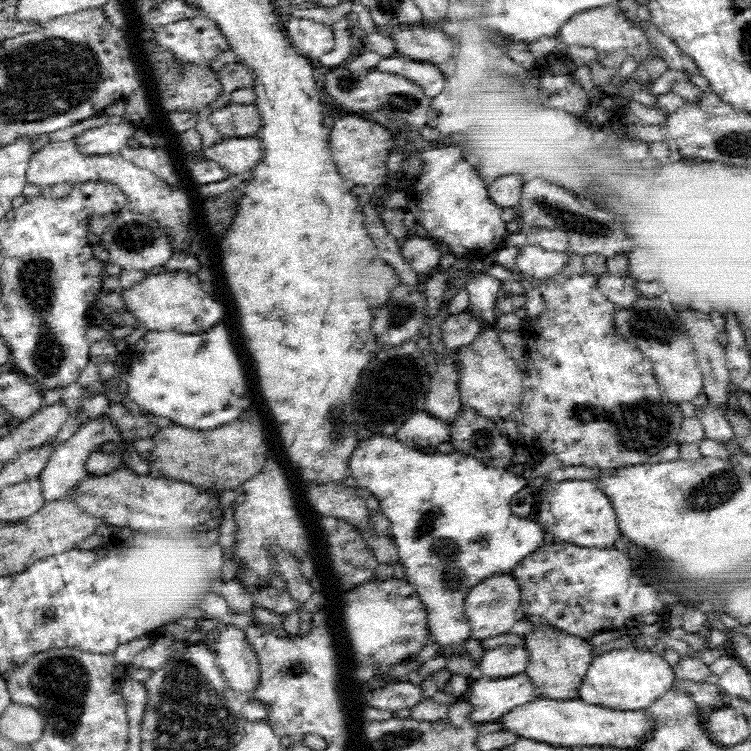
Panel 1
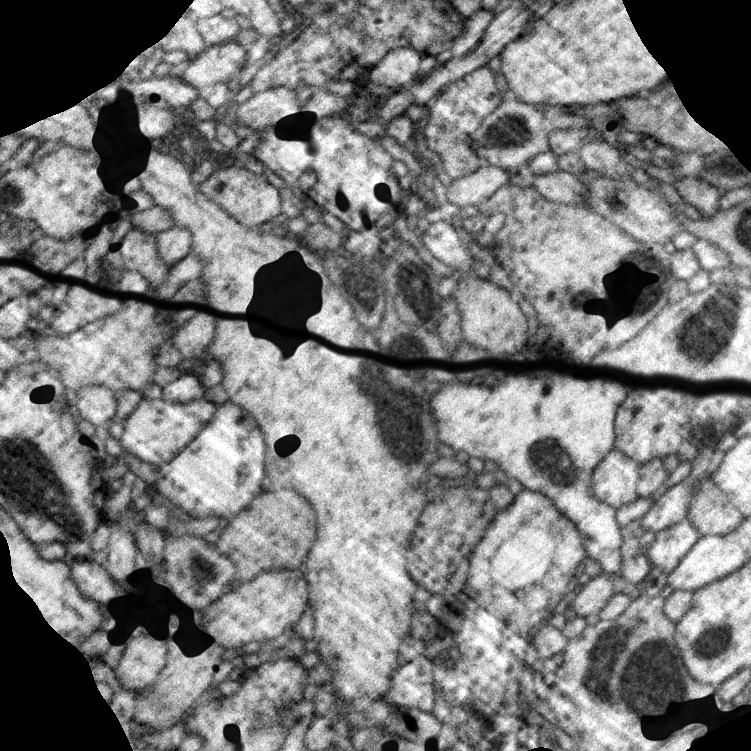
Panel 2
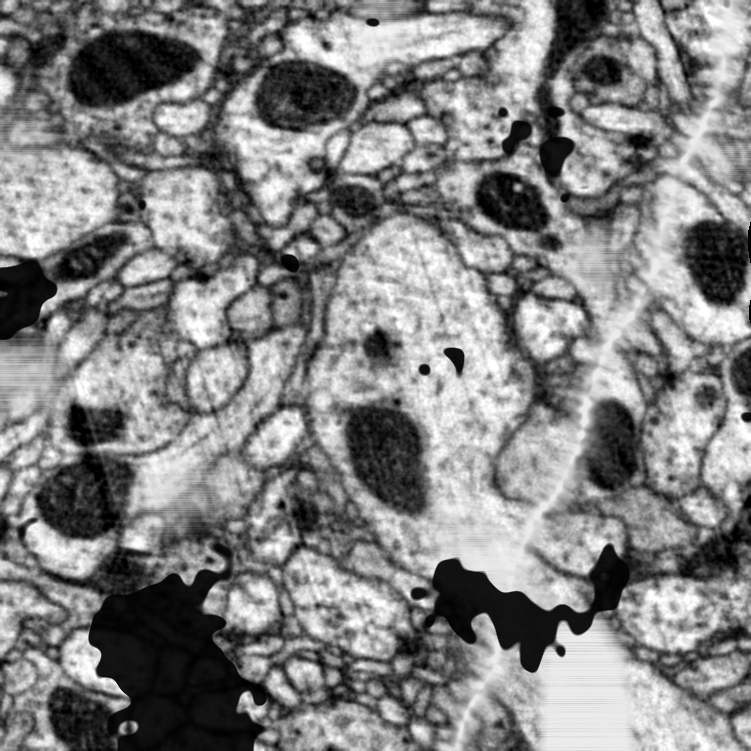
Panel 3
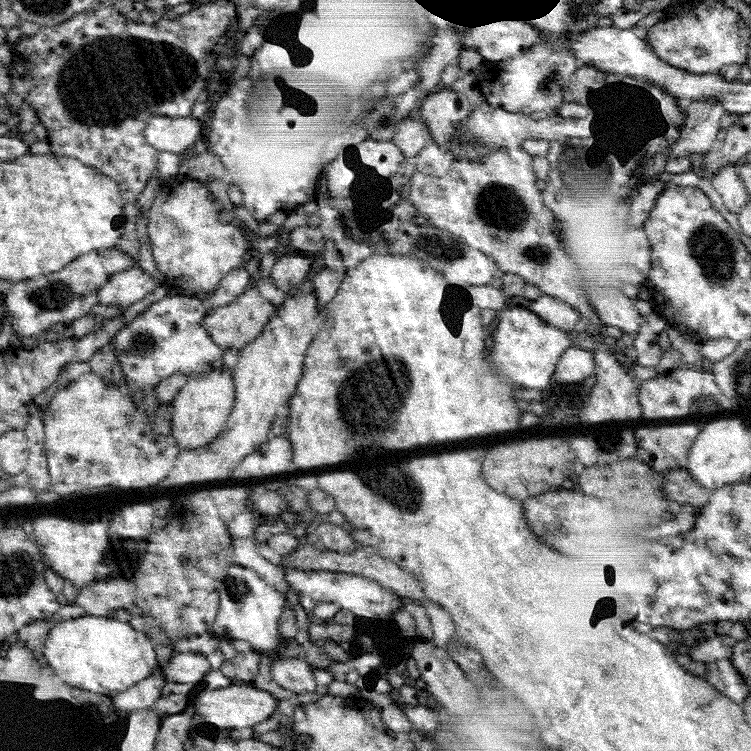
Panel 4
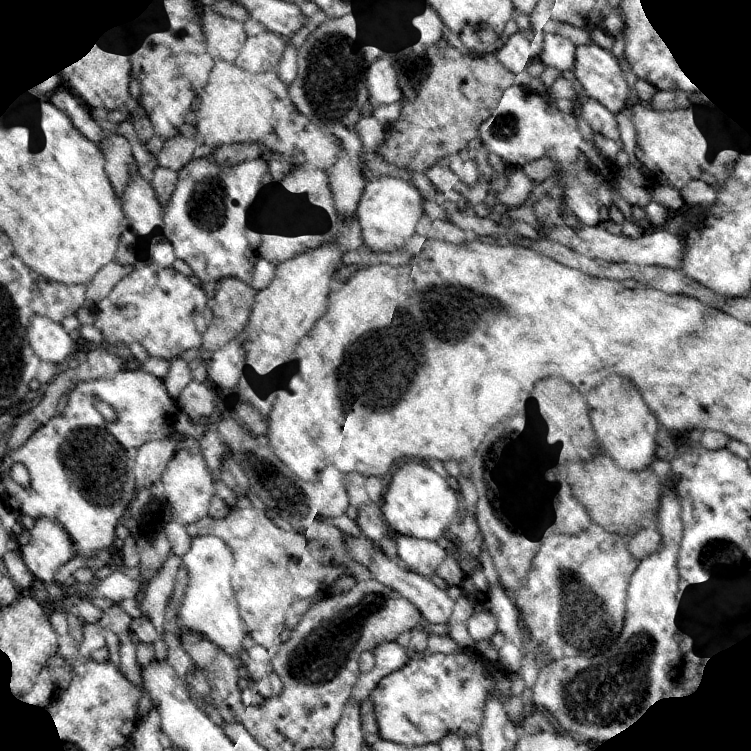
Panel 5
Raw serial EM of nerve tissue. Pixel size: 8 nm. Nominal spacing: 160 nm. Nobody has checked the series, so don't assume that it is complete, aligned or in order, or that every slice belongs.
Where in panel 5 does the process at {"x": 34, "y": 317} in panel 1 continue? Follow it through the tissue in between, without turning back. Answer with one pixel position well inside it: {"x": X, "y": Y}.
{"x": 432, "y": 697}

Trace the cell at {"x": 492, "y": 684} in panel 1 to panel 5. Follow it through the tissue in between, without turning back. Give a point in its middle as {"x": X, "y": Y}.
{"x": 517, "y": 54}

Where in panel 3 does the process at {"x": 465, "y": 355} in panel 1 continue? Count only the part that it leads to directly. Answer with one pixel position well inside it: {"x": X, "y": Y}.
{"x": 215, "y": 375}

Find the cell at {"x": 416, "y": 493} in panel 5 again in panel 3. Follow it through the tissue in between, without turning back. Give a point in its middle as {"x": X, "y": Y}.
{"x": 543, "y": 328}

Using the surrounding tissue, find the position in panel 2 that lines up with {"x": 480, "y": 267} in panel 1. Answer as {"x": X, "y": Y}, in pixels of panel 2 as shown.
{"x": 412, "y": 226}

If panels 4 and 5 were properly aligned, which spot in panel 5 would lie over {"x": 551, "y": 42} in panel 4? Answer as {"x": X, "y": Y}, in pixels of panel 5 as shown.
{"x": 183, "y": 716}

